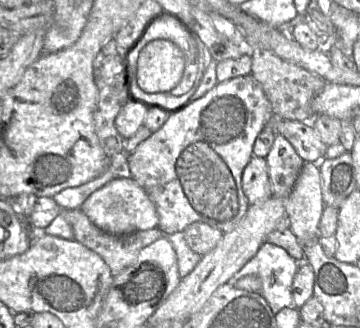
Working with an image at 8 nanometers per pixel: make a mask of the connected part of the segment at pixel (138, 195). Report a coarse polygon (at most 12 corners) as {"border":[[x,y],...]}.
{"border":[[129,175],[80,209],[117,236],[156,228],[155,204]]}

